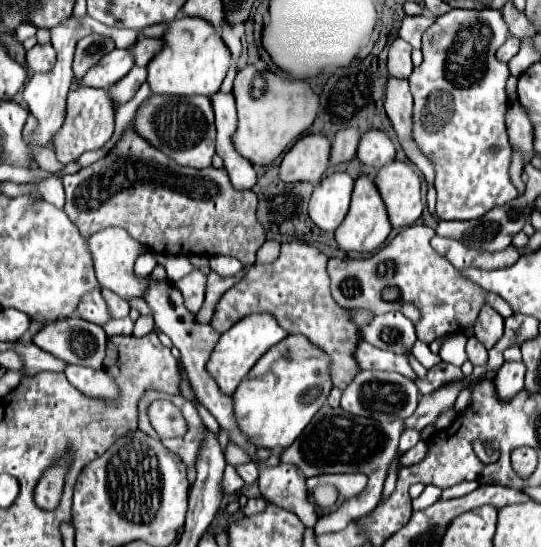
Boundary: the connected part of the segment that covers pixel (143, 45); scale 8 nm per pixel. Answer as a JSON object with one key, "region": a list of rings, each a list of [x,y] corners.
{"region":[[[143,37],[133,45],[135,51],[135,65],[147,67],[149,61],[165,47],[163,39],[153,39],[153,37]]]}

